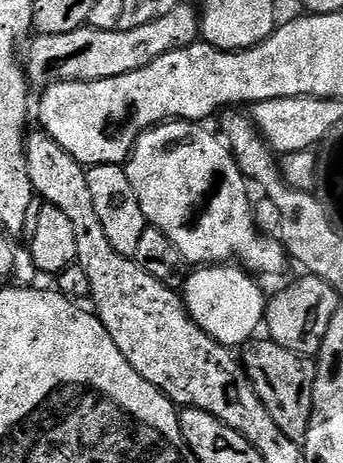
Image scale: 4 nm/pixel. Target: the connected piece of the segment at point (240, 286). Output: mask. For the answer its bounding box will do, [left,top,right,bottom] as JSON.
[183,264,267,348]

